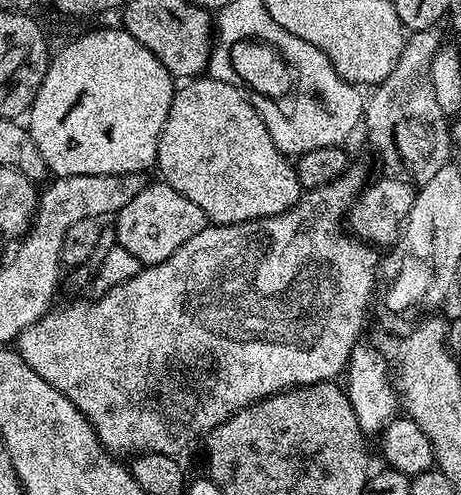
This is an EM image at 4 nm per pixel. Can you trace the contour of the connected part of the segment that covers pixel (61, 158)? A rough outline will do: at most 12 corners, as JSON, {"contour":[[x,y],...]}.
{"contour":[[118,26],[50,56],[52,176],[147,173],[177,83]]}

